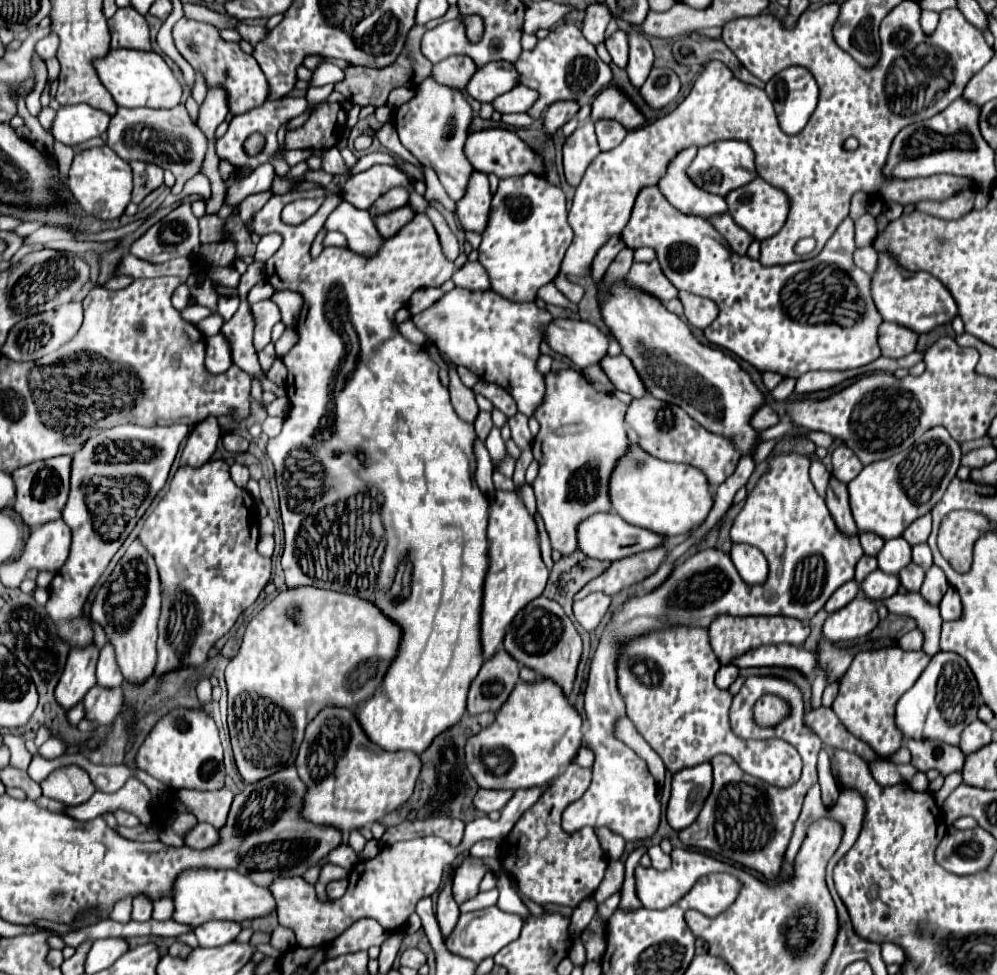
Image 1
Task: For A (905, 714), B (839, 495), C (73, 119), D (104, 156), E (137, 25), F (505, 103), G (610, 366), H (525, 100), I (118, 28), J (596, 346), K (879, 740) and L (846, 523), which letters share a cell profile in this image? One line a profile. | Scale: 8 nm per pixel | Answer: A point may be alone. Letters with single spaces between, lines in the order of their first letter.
A
B L
C
D
E I
F H
G
J
K

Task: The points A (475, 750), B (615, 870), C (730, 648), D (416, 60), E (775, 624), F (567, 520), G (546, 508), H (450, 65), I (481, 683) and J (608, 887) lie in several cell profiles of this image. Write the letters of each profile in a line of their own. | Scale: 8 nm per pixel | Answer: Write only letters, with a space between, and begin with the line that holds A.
A
B J
C E
D
F G
H
I

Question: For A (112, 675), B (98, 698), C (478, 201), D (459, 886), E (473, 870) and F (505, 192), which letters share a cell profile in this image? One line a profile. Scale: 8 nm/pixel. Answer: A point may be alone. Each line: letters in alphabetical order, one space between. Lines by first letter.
A
B
C
D E
F

